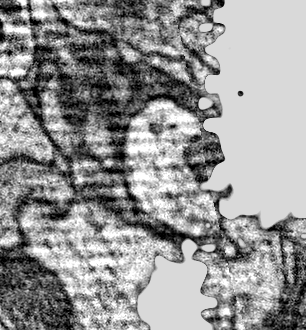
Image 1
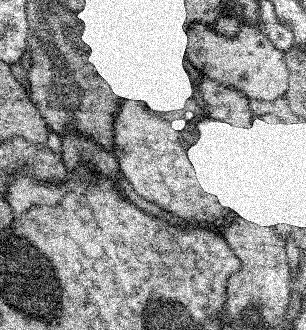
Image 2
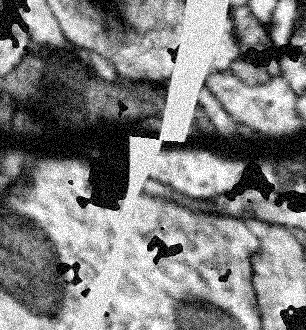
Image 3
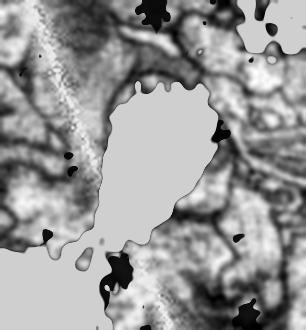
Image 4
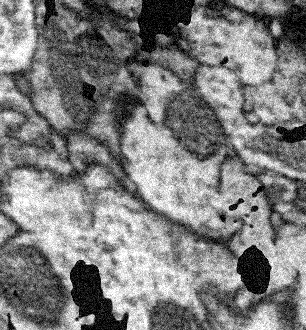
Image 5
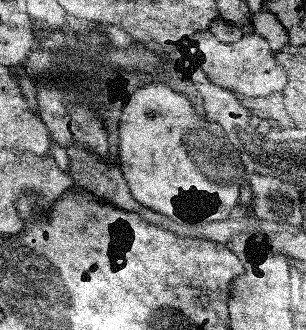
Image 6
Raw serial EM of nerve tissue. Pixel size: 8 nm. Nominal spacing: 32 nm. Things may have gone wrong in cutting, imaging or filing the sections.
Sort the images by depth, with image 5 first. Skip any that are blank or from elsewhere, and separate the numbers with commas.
5, 4, 2, 1, 6, 3

